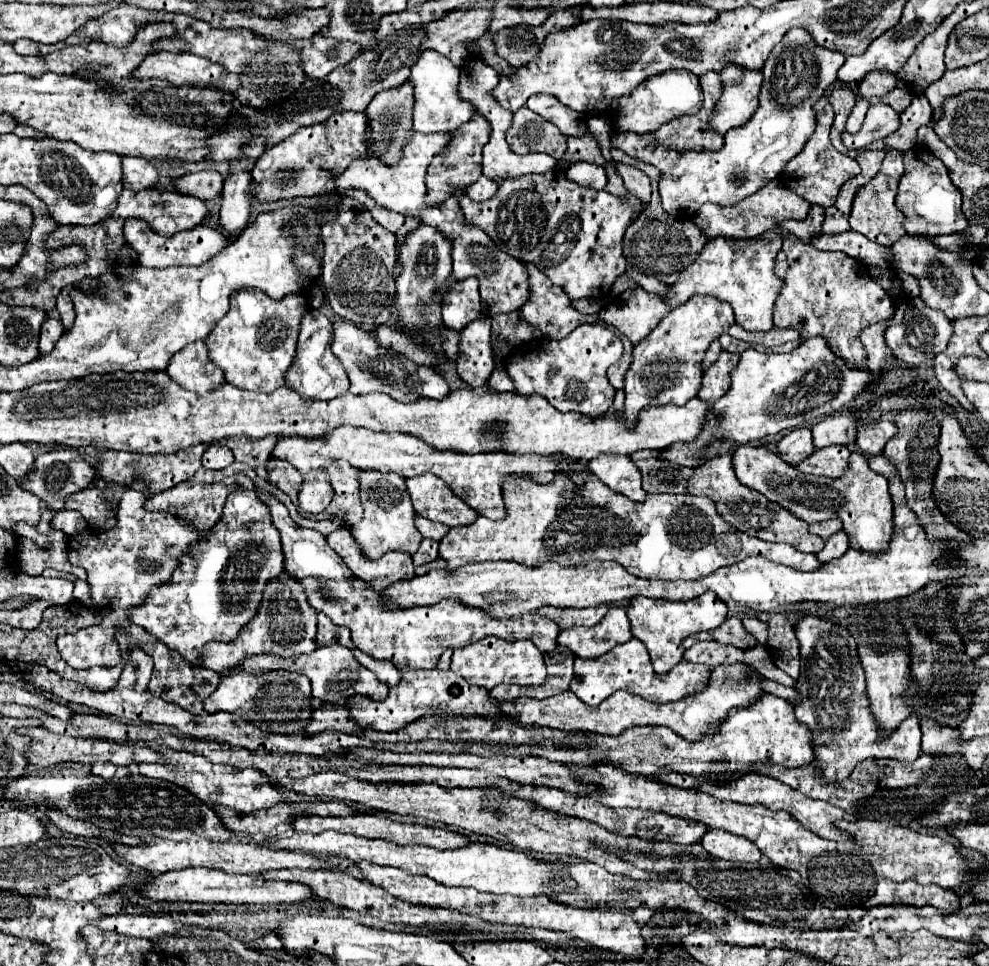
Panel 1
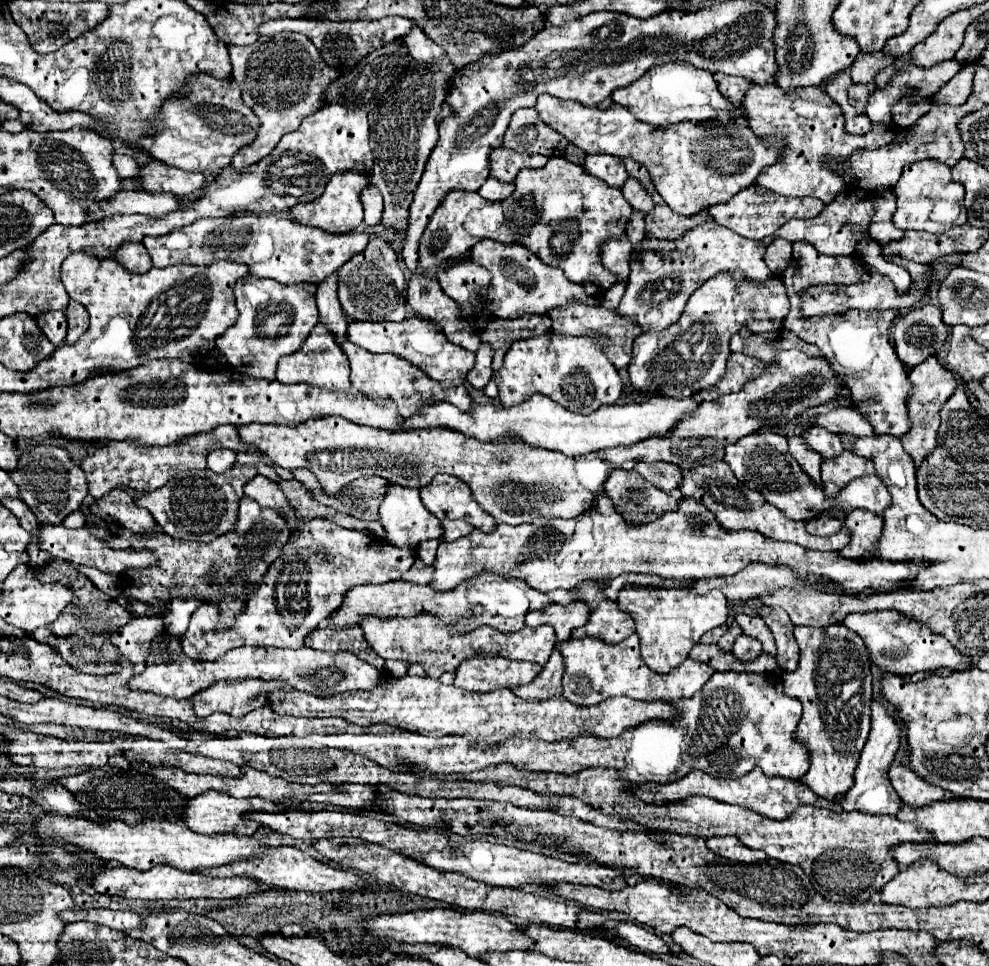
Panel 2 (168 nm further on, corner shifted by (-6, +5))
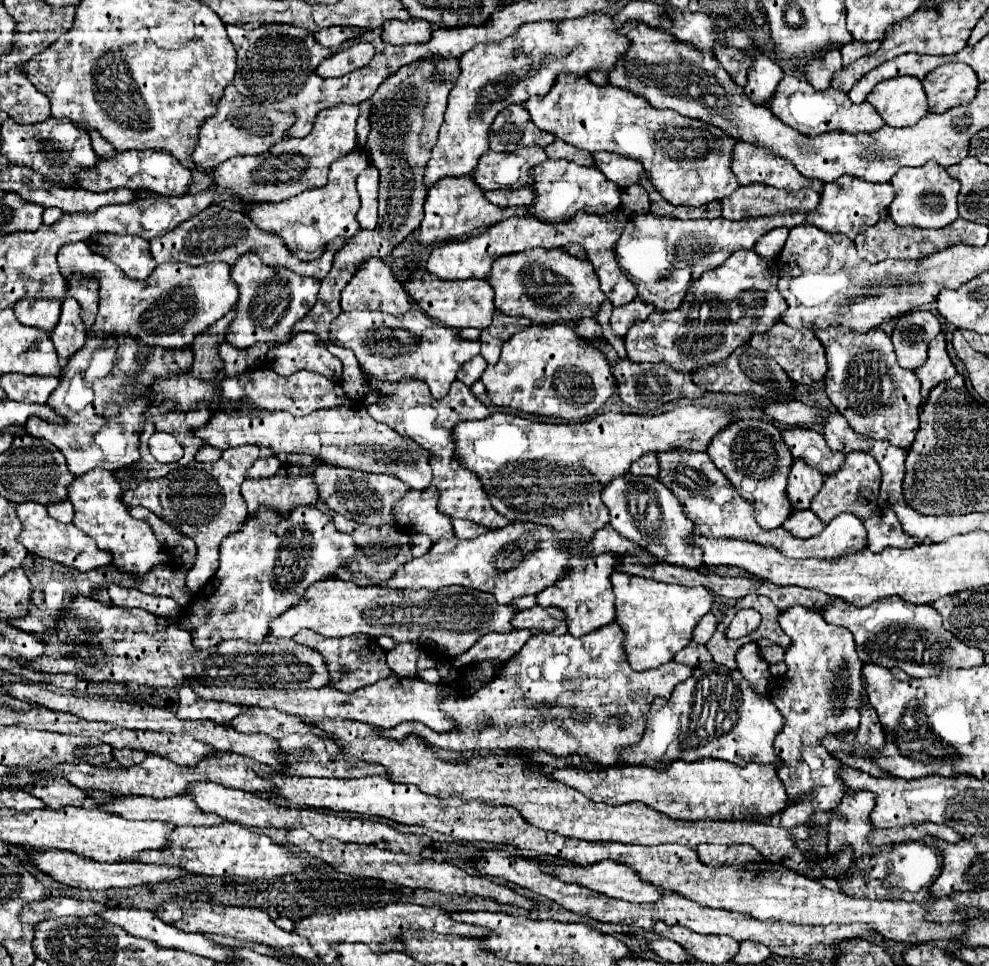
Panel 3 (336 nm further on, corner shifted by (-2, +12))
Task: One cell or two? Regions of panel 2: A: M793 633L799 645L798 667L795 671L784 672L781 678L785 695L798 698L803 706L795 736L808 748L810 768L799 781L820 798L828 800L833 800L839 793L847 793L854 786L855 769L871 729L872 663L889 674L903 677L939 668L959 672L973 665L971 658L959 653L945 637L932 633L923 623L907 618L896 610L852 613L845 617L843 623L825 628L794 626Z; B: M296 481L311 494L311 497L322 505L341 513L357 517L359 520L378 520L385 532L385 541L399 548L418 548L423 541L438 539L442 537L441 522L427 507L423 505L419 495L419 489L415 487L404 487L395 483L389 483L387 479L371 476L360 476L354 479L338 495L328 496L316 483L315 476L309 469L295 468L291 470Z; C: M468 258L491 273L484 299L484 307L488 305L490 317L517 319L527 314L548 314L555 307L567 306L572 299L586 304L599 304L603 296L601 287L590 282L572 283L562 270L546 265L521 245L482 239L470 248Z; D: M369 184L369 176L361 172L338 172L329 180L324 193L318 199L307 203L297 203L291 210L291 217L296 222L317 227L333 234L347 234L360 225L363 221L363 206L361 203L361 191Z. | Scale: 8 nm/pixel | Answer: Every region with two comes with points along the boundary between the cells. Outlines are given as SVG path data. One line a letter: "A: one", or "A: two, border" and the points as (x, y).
A: two, border (842, 624), (853, 630), (862, 639), (872, 662)
B: two, border (389, 483), (379, 502), (377, 519)
C: one
D: one

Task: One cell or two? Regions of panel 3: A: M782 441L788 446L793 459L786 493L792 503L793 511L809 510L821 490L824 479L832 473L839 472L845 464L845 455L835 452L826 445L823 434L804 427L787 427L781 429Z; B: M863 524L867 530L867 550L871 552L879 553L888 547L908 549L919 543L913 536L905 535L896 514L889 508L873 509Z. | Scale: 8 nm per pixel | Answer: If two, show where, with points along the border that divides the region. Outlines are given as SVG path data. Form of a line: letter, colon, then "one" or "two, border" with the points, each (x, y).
A: two, border (793, 459), (801, 459), (825, 476)
B: one

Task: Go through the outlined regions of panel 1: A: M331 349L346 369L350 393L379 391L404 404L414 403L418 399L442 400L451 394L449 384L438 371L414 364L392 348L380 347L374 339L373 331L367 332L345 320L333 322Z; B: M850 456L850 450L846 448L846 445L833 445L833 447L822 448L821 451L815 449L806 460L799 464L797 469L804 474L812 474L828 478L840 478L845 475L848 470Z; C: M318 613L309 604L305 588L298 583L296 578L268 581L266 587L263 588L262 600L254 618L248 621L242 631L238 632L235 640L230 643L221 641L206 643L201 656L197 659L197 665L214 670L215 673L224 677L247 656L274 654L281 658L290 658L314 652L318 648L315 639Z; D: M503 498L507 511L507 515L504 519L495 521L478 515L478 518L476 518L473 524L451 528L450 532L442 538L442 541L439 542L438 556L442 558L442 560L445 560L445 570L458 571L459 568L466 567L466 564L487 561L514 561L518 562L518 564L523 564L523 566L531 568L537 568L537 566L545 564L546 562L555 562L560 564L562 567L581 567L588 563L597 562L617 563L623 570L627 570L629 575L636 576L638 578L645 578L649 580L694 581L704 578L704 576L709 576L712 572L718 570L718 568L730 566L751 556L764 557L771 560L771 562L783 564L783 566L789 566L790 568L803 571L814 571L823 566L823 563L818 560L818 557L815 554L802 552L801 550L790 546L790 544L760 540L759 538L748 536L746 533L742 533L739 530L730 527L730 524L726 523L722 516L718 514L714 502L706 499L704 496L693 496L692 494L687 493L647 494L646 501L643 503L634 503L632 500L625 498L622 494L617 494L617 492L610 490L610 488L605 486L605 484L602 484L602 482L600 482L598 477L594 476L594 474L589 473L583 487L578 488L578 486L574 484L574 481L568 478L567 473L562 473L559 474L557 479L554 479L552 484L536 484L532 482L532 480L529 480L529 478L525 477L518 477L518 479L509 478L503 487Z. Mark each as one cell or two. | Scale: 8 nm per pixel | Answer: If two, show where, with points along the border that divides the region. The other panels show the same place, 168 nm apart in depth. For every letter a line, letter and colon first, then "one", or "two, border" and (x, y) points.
A: one
B: one
C: one
D: one

